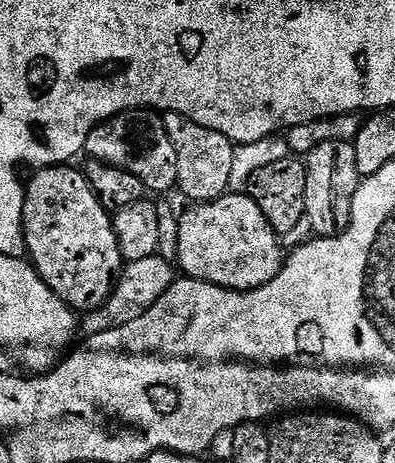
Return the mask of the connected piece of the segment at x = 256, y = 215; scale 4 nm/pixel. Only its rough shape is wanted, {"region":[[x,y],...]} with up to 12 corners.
{"region":[[246,194],[181,215],[178,268],[230,292],[266,286],[285,253]]}

